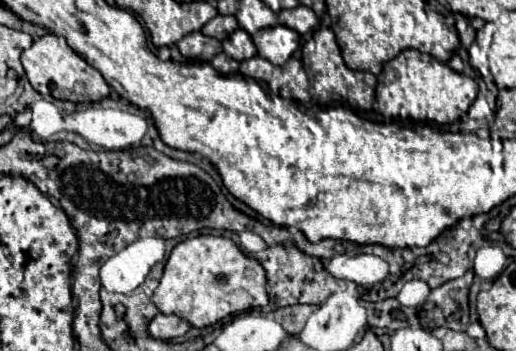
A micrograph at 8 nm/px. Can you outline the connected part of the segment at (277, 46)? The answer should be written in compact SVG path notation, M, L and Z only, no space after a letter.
M273 26L255 32L253 42L261 58L267 58L271 64L281 66L299 48L299 34L287 26Z

